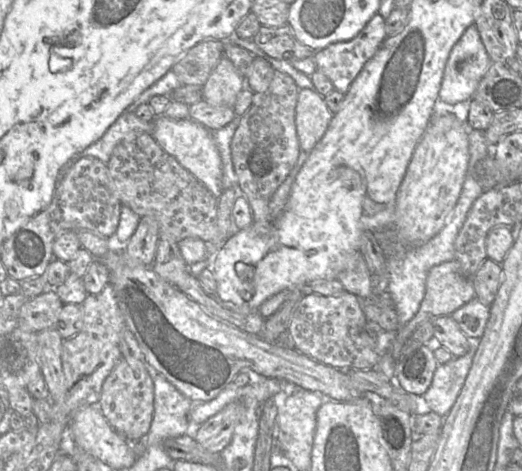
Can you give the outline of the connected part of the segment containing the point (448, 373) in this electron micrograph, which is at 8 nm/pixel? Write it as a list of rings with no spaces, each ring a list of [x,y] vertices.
[[[471,342],[469,351],[445,364],[438,365],[429,389],[422,396],[430,412],[445,417],[455,404],[463,386],[473,358],[477,342]]]

